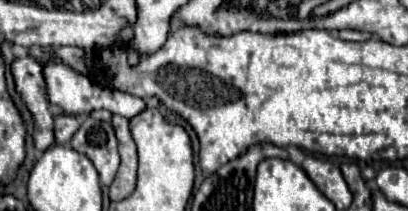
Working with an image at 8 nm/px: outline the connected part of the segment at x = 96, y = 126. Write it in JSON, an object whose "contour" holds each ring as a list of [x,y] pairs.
{"contour":[[[86,117],[80,129],[74,133],[70,145],[94,163],[104,185],[110,185],[114,181],[114,175],[120,165],[120,155],[112,123]]]}

